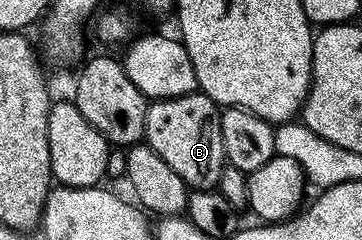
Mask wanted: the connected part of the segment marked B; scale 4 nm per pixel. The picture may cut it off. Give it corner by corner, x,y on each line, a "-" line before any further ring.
200,92
150,101
144,141
159,152
159,156
179,172
185,185
194,191
212,191
227,165
221,135
221,110
217,103

